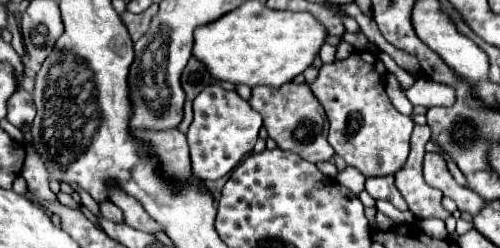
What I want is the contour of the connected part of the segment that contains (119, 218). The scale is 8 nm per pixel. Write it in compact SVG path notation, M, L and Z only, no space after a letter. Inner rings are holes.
M107 200L99 204L101 215L115 223L124 223L123 212L120 208Z

